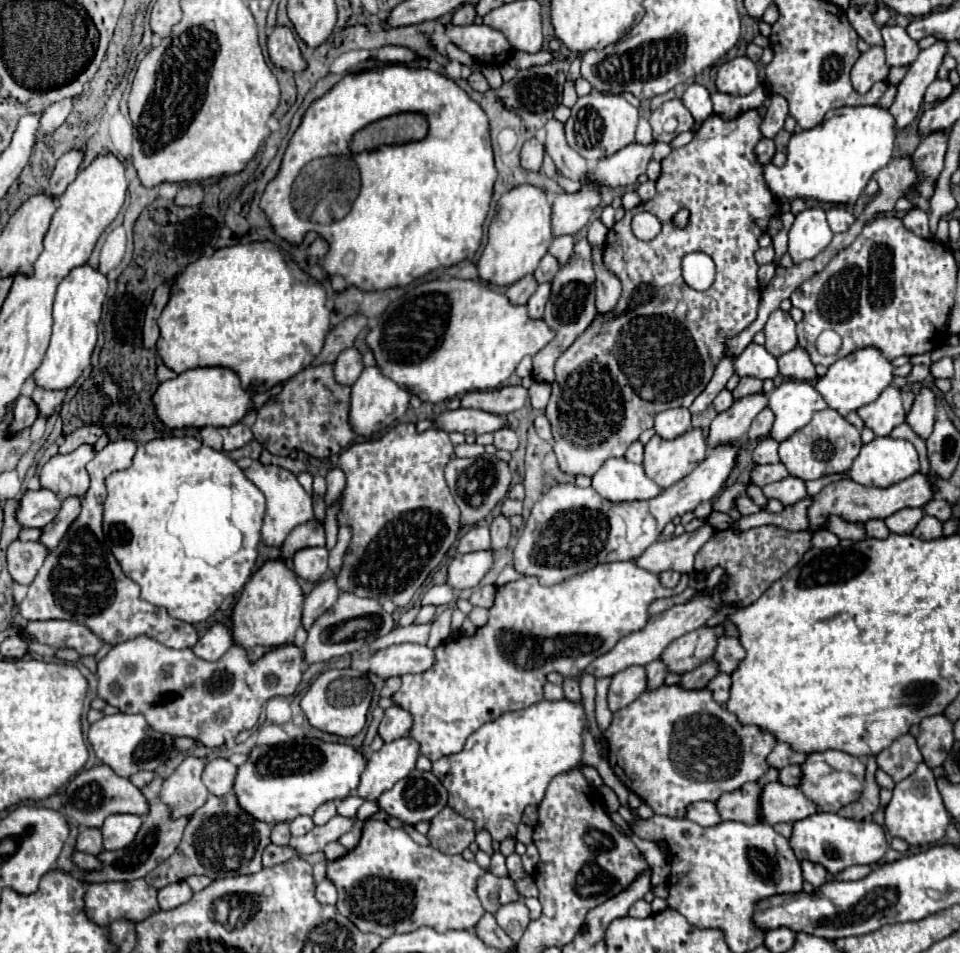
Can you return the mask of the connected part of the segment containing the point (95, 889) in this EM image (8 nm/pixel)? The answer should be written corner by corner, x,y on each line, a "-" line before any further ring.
144,879
136,881
120,881
120,883
94,883
86,887
84,893
84,911
88,919
96,921
96,925
110,925
112,921
126,919
126,921
144,921
152,913
160,911
156,901
156,889
152,889

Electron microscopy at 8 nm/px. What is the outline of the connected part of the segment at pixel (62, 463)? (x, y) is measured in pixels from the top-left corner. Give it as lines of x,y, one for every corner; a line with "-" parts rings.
82,445
72,453
54,455
40,471
40,485
50,489
60,497
60,501
76,495
82,497
88,491
90,477
86,473
86,463
92,461
92,445

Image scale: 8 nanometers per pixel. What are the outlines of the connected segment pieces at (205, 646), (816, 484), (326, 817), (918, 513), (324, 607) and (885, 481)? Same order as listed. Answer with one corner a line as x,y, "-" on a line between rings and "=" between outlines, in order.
212,625
192,647
194,655
206,661
218,661
232,647
232,635
224,625
=
830,475
830,477
816,479
816,481
808,481
808,483
806,483
806,491
808,491
810,497
812,497
812,495
818,495
820,489
822,489
826,483
830,483
830,481
838,481
838,479
842,479
842,477
840,477
840,475
=
328,801
328,803
324,803
324,805
320,805
316,809
316,813
312,815
312,821
316,825
326,825
334,815
336,815
336,803
334,801
=
900,509
894,515
890,515
886,519
886,525
892,533
898,535
908,535
914,531
914,527
918,525
918,521
924,517
922,509
=
334,577
316,583
314,591
304,601
302,627
304,629
310,629
312,627
312,621
316,621
316,617
320,617
320,613
326,613
336,603
336,597
338,595
340,595
340,591
336,587
336,579
=
876,437
870,443
862,445
860,455
854,459
854,465
850,469
850,479
860,485
870,485
870,487
890,487
890,485
918,473
918,469
920,469
918,453
910,441

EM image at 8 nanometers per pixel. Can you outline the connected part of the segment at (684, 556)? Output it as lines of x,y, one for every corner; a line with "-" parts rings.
704,523
694,533
684,533
680,537
672,537
666,541
652,543
640,557
636,557
636,565
648,569
650,573
662,571
678,571
678,573
692,573
692,563
696,551
714,535
714,529

